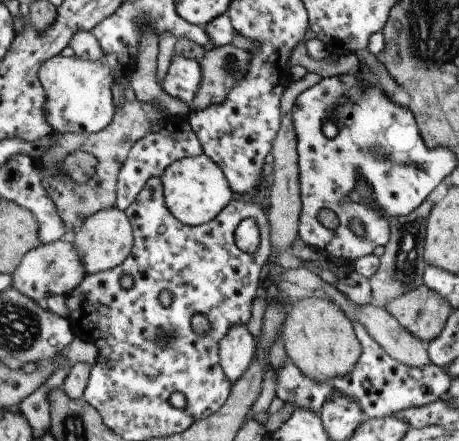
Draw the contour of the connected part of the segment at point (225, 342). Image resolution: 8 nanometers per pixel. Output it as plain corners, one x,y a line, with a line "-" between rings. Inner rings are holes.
236,324
219,341
220,365
225,376
234,384
249,368
255,354
255,340
247,325

